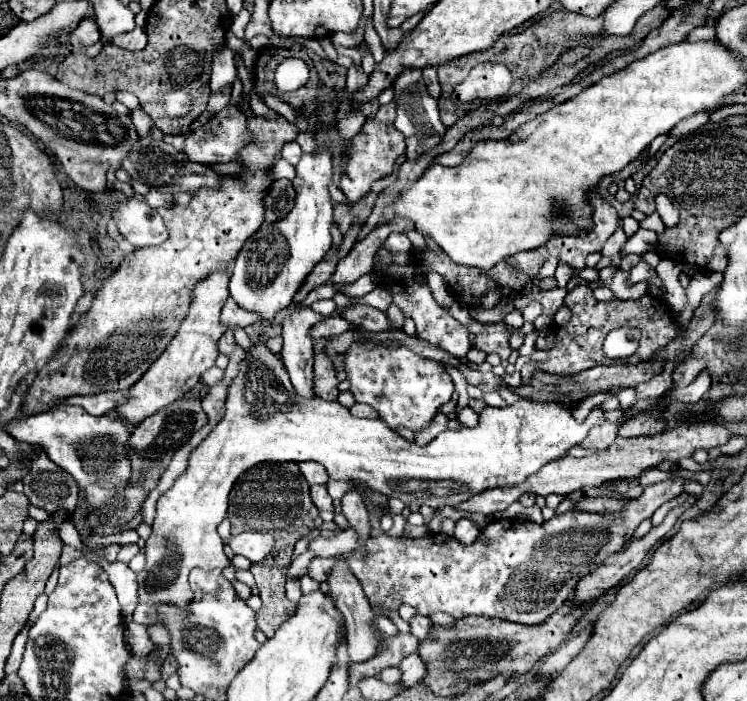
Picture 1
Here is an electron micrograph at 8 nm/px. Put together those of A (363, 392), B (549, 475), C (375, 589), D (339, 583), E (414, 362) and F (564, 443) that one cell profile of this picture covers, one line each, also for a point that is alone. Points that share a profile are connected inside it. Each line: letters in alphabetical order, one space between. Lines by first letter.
A E
B
C
D
F

